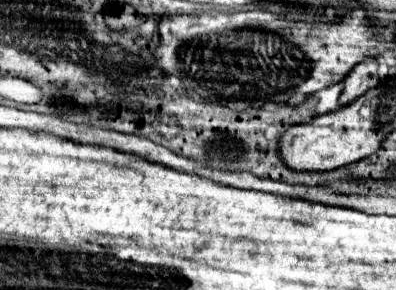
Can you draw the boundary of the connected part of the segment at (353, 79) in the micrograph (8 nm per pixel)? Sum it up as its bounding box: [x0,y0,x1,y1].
[340,61,378,105]

